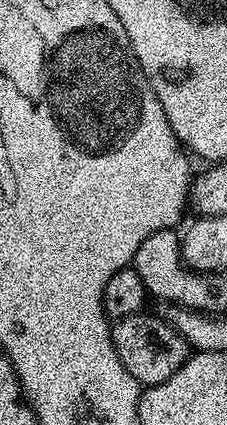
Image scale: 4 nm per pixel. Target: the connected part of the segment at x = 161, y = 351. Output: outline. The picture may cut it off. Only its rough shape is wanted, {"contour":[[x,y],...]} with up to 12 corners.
{"contour":[[148,311],[119,318],[112,342],[144,387],[190,356],[184,336]]}

